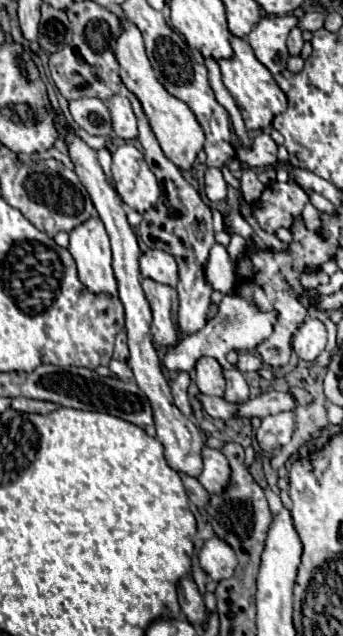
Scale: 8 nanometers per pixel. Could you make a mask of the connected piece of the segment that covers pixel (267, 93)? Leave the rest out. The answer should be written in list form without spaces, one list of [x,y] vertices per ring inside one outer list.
[[[232,37],[230,43],[232,43],[232,49],[234,49],[234,59],[222,59],[220,61],[220,71],[222,71],[224,85],[232,93],[232,97],[236,99],[236,103],[242,111],[246,129],[248,131],[266,129],[268,125],[272,125],[274,115],[278,115],[286,109],[286,95],[278,87],[278,83],[274,81],[270,71],[266,71],[266,67],[262,67],[262,63],[256,59],[256,55],[254,55],[252,47],[246,43],[246,39]]]

